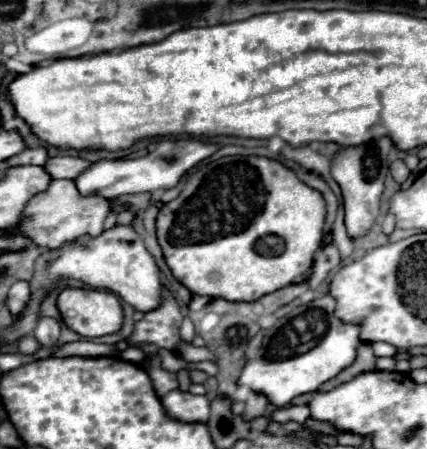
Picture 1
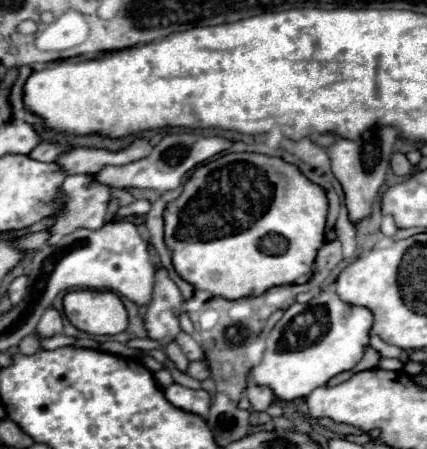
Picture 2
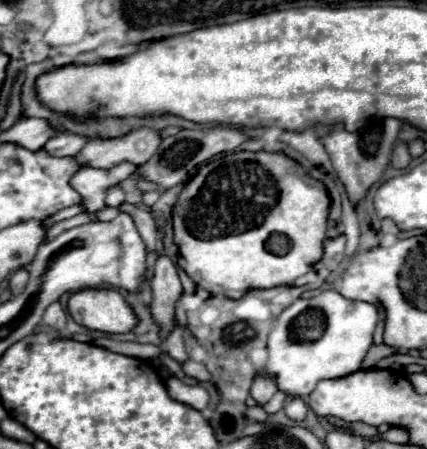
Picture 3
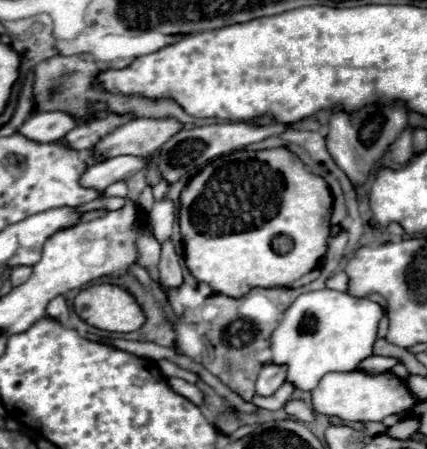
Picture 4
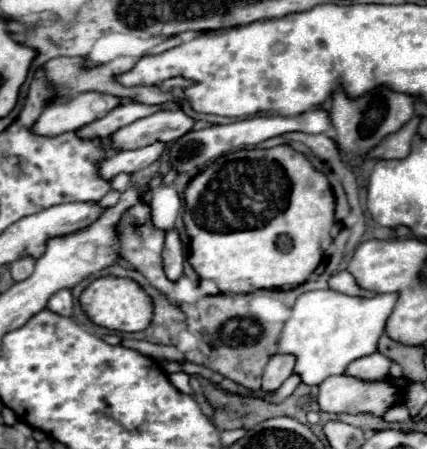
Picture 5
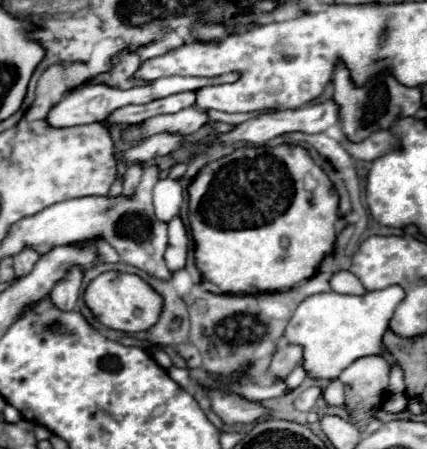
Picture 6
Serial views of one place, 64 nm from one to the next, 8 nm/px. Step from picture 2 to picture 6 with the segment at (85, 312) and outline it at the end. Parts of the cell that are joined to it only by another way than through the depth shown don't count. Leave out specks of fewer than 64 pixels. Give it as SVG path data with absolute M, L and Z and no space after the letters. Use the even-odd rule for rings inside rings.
M104 272L96 276L88 284L84 292L84 300L92 310L92 314L104 326L126 334L136 334L152 328L158 322L164 306L164 298L146 280L142 280L138 274L120 274L120 272Z

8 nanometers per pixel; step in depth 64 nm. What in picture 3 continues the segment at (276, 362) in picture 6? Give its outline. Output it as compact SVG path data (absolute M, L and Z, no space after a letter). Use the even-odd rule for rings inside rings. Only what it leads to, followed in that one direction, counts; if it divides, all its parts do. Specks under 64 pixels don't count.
M258 374L256 376L256 380L254 380L254 384L252 384L252 396L254 396L254 400L258 402L258 404L266 404L274 394L276 394L276 390L278 390L278 386L276 386L276 378L274 376L270 376L270 374Z

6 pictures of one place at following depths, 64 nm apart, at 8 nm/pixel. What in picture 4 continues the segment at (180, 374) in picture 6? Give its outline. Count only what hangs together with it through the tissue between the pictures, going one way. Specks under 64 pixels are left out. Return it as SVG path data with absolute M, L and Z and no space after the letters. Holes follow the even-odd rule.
M168 378L168 384L172 386L172 390L174 392L178 392L180 396L184 396L184 398L188 398L190 402L194 402L194 404L202 404L202 400L204 400L204 396L202 396L202 392L200 392L200 388L198 386L194 386L194 384L188 384L186 380L182 380L182 378Z

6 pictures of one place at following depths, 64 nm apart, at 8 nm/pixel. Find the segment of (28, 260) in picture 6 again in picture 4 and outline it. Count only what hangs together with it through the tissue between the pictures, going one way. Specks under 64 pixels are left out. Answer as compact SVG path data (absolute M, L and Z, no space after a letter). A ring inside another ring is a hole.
M14 266L14 268L12 268L12 274L10 274L12 286L24 284L24 280L28 280L30 274L32 274L32 266Z

